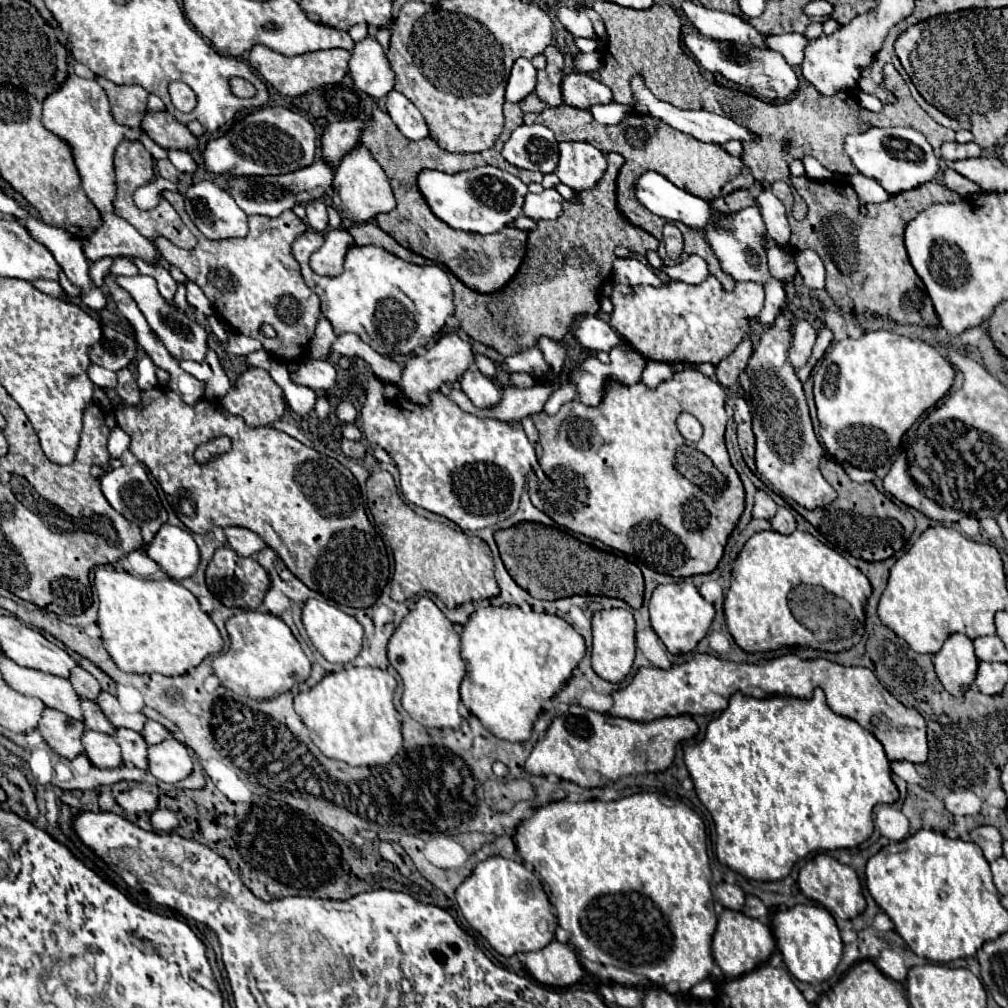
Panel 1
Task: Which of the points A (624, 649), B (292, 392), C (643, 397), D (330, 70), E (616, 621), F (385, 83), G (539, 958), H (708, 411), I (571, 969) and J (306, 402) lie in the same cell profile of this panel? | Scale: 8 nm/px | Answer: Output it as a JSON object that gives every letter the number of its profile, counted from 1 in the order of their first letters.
{"A":1,"B":2,"C":3,"D":4,"E":1,"F":5,"G":6,"H":3,"I":6,"J":2}

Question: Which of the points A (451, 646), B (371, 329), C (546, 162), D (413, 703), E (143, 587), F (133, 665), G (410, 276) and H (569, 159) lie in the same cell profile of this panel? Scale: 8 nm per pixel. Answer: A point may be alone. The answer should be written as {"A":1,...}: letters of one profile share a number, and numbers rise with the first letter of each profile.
{"A":1,"B":2,"C":3,"D":1,"E":4,"F":4,"G":2,"H":5}

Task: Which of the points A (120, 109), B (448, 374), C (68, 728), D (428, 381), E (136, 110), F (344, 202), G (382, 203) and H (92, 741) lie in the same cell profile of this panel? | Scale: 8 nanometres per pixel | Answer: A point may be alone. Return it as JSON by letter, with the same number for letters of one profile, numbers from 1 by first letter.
{"A":1,"B":2,"C":3,"D":2,"E":1,"F":4,"G":4,"H":5}

